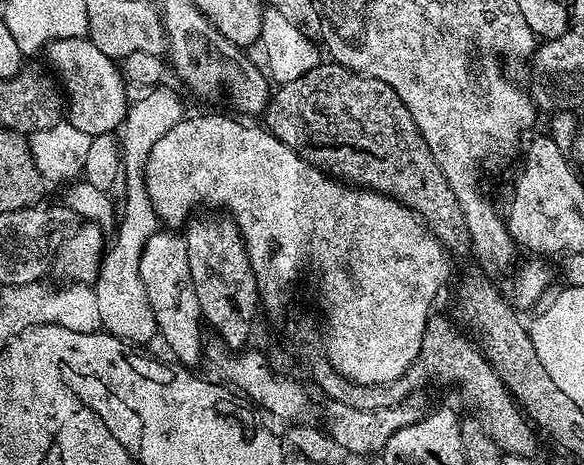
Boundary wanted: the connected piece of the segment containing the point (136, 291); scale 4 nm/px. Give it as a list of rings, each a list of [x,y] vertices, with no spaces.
[[[160,90],[149,91],[139,98],[138,102],[133,101],[129,105],[118,132],[122,152],[120,162],[126,170],[126,196],[120,208],[122,218],[116,238],[103,253],[98,276],[94,281],[103,331],[132,344],[148,342],[157,335],[155,313],[148,301],[146,285],[140,278],[140,256],[144,244],[152,234],[157,233],[160,226],[155,209],[152,208],[151,197],[148,196],[146,164],[153,145],[171,130],[175,119],[181,115],[177,100],[172,96],[163,96]]]

